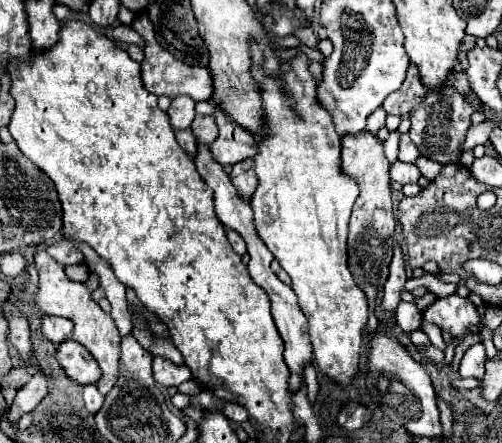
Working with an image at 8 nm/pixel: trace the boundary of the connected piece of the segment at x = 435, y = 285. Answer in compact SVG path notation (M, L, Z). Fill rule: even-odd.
M426 273L425 276L418 278L409 278L405 283L405 289L412 292L412 287L426 287L429 292L437 295L438 298L453 294L457 290L457 284L445 283L430 273Z

